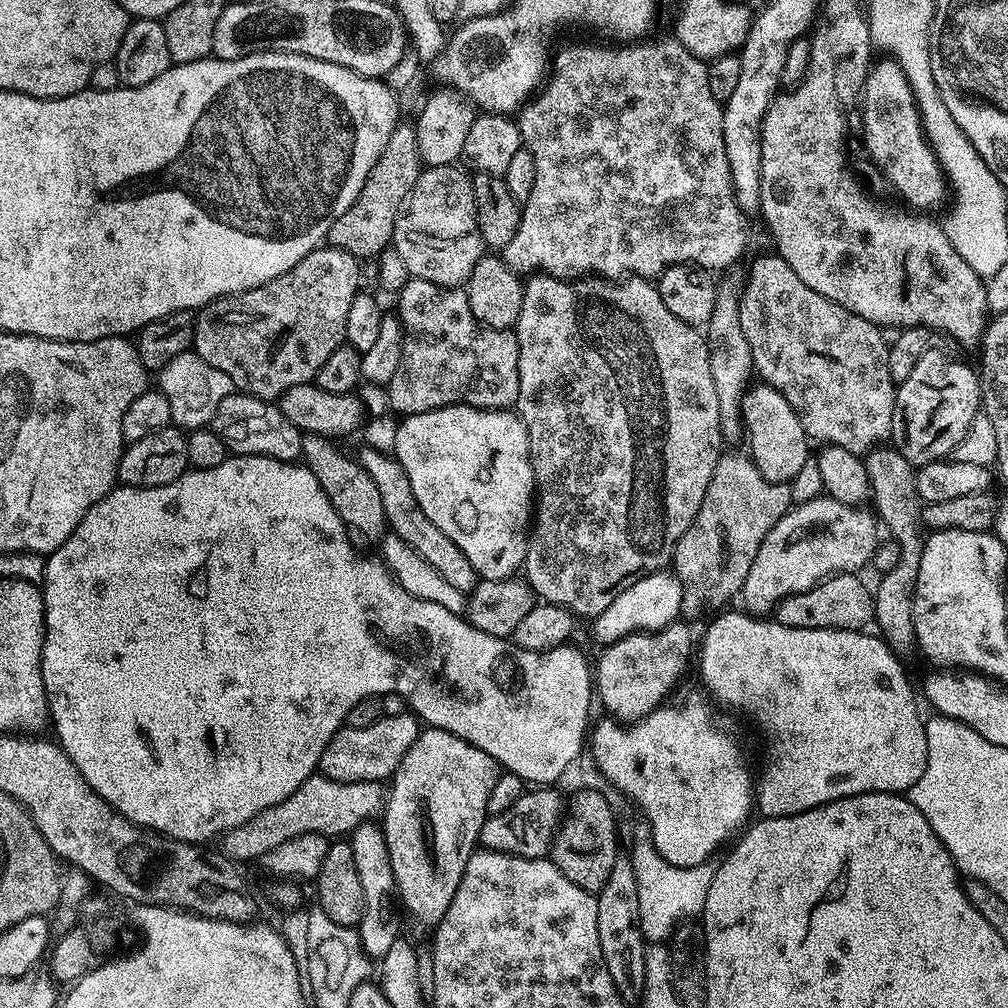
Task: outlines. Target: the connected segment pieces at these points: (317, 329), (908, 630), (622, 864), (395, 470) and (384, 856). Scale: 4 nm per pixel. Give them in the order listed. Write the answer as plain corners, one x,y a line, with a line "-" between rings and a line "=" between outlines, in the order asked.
318,246
302,258
286,274
258,286
254,290
237,292
235,296
222,296
205,304
196,316
196,329
192,348
214,370
222,370
230,378
233,389
257,396
260,400
279,401
290,386
302,386
315,381
318,370
334,350
346,340
346,314
350,302
361,291
360,264
357,257
346,250
331,246
=
882,446
867,453
864,460
866,474
870,485
870,498
876,502
875,511
879,519
888,527
887,535
898,542
900,558
894,570
883,573
880,581
874,584
872,598
872,615
875,627
885,644
896,653
897,657
905,658
913,651
917,651
916,635
914,634
914,594
918,582
918,566
922,562
924,540
920,531
920,509
922,501
916,489
916,473
914,465
895,447
=
617,855
614,870
606,878
606,886
596,896
598,906
598,942
602,945
602,956
620,996
626,1002
639,1001
644,989
644,949
646,941
640,929
638,914
638,878
634,878
634,866
627,855
=
365,447
363,451
364,453
359,453
358,459
370,478
374,478
378,494
382,494
382,510
387,527
398,534
402,542
418,550
418,554
422,554
422,558
426,558
426,562
430,562
430,566
434,566
434,570
438,570
438,574
442,574
442,578
446,578
446,582
450,582
454,590
472,593
477,586
478,577
474,566
470,566
470,558
466,558
466,554
462,554
462,550
458,550
458,546
454,546
454,542
450,542
450,538
446,538
446,534
442,534
442,530
438,530
438,526
434,526
434,522
430,522
430,518
422,514
418,498
414,498
414,490
410,490
410,478
406,478
406,470
402,470
400,463
391,455
369,447
=
367,822
351,833
350,843
354,850
354,866
358,866
358,878
362,881
364,913
358,925
360,945
369,958
382,958
396,940
401,939
400,924
396,921
398,889
394,870
390,866
390,854
386,850
383,827
376,822

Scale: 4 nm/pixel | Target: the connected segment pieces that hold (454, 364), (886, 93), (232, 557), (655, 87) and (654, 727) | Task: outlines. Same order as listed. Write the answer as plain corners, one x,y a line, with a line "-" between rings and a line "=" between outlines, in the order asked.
409,278
398,294
400,329
404,332
402,358
394,378
386,386
388,408
401,417
422,414
451,404
469,404
472,408
508,410
513,407
520,389
518,374
518,342
516,333
503,328
485,328
470,310
467,291
463,287
443,288
434,282
=
884,58
878,64
869,71
862,93
864,140
868,143
868,152
876,159
877,166
888,175
889,182
910,203
932,204
940,192
941,177
938,175
938,161
930,151
914,107
912,88
895,60
=
232,454
218,466
192,468
166,486
150,486
149,488
117,486
106,494
106,498
94,502
94,506
90,506
90,510
86,510
82,522
78,522
78,526
74,526
74,534
70,534
70,538
66,538
66,542
62,542
62,546
58,546
58,550
54,550
47,557
44,565
44,579
42,581
44,645
42,646
40,665
42,666
42,682
48,699
50,724
53,729
56,727
57,737
55,736
55,739
64,753
72,759
74,766
78,766
82,778
86,778
88,785
115,812
120,812
127,820
140,825
142,828
147,828
161,836
171,836
173,840
185,840
187,844
203,845
208,842
204,840
212,840
215,836
216,839
223,837
224,833
230,831
234,826
242,826
242,822
254,818
254,814
290,798
290,794
294,794
294,790
298,790
298,786
302,786
302,782
310,779
319,769
322,750
326,750
333,734
338,729
345,727
350,710
354,710
357,702
362,702
362,698
370,698
371,696
384,698
387,697
387,692
397,692
409,704
405,705
427,727
441,728
474,746
478,746
478,750
486,750
486,754
490,754
501,769
518,774
529,785
555,785
556,779
562,774
562,770
580,757
586,748
584,731
587,730
588,732
590,728
590,725
588,726
588,711
592,708
592,700
594,704
594,674
590,669
590,664
584,661
584,656
578,649
563,646
548,649
545,652
535,652
534,650
517,647
511,639
482,634
482,630
475,628
464,616
446,610
446,606
438,606
438,602
426,602
422,598
414,598
414,594
406,594
406,590
402,590
399,582
392,577
392,573
388,571
388,567
385,566
383,560
375,555
372,555
373,557
359,556
352,549
348,536
350,537
350,532
344,519
334,510
330,498
326,498
326,490
322,490
322,486
318,486
318,478
314,478
311,470
303,463
275,460
269,456
237,456
=
675,38
660,40
657,44
648,43
634,42
629,46
612,46
616,48
595,48
592,44
586,44
582,48
568,48
557,56
555,53
554,68
560,73
552,81
549,79
539,89
535,99
525,103
520,109
520,138
523,147
534,158
536,177
534,190
530,190
530,198
522,202
518,230
502,249
504,265
512,273
540,273
569,282
576,282
593,274
600,278
659,278
667,268
675,264
694,264
705,270
728,268
743,252
743,222
746,218
737,206
736,194
732,191
724,146
724,114
721,101
710,94
708,64
690,54
=
692,704
689,708
668,708
661,706
655,712
651,712
644,720
639,720
633,725
625,726
611,718
604,718
600,726
593,729
590,738
590,754
596,759
598,767
608,781
622,792
629,801
634,800
644,811
644,816
648,819
648,824
652,827
650,839
652,844
664,858
679,868
693,868
698,864
705,863
709,859
708,855
715,850
719,844
724,843
740,827
744,819
748,816
748,811
754,808
754,776
748,773
748,768
744,765
744,760
740,757
740,752
736,749
736,744
724,732
719,732
712,725
712,720
708,717
708,712
700,704

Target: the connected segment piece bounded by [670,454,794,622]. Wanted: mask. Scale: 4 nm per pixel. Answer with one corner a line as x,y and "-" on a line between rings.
721,455
720,461
714,466
706,498
702,498
702,506
698,506
698,514
686,530
686,534
678,538
672,555
670,568
682,586
680,616
685,621
693,622
692,620
698,619
707,610
708,600
728,600
739,593
748,573
747,565
752,560
750,550
755,550
760,545
765,534
788,513
793,504
792,490
788,484
771,484
766,478
762,478
756,465
745,455

